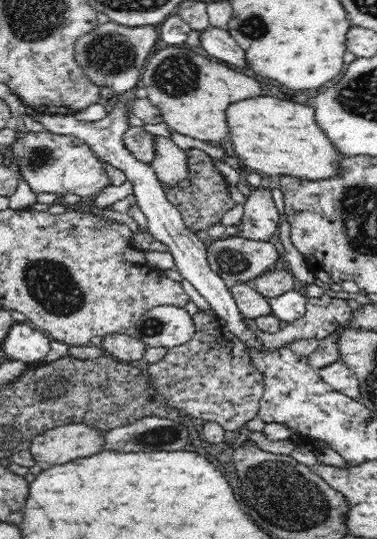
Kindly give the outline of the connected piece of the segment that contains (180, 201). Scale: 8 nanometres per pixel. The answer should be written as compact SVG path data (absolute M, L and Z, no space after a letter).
M186 150L188 156L188 167L189 167L189 177L191 179L190 185L188 187L173 187L166 189L166 197L170 200L172 205L178 208L182 218L186 225L192 229L192 231L198 231L199 229L207 229L209 225L213 223L218 223L221 219L230 211L234 209L234 206L237 204L236 201L230 196L228 192L229 183L224 179L220 171L216 169L214 164L212 164L212 157L210 157L204 150Z

